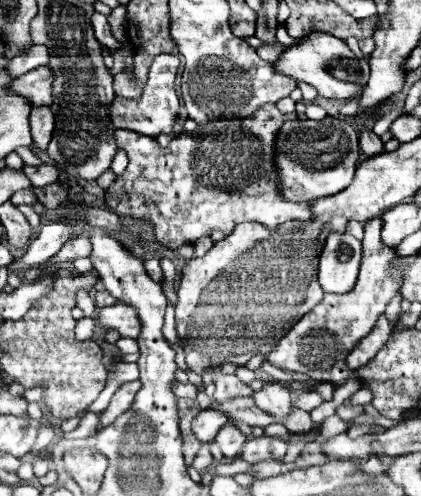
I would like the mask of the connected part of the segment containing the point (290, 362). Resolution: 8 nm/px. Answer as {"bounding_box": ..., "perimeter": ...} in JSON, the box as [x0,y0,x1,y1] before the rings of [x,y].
{"bounding_box":[268,218,402,386],"perimeter":[[[372,218],[364,224],[360,274],[352,292],[324,294],[322,302],[314,310],[304,314],[302,320],[294,324],[292,330],[268,354],[270,364],[296,374],[306,374],[314,382],[328,382],[332,386],[342,386],[350,378],[352,370],[348,370],[346,366],[346,356],[366,334],[370,334],[376,320],[384,314],[386,306],[400,288],[402,274],[390,264],[396,254],[394,248],[388,248],[380,242],[380,228],[380,218]]]}

